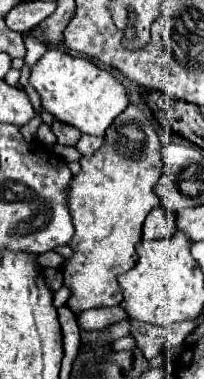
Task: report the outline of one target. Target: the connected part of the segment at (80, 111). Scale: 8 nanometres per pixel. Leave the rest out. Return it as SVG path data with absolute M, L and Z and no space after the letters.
M58 47L46 49L46 53L32 67L28 83L40 95L42 107L56 121L72 125L84 135L102 137L112 121L128 107L126 89L108 71L98 69L92 61L72 57Z

